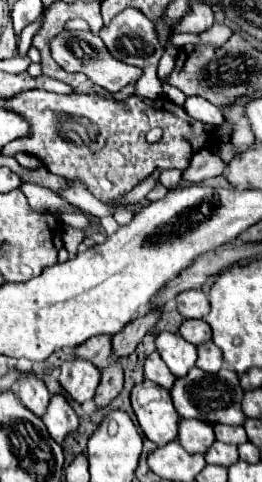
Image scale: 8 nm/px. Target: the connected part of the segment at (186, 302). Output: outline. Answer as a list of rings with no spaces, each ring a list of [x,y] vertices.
[[[186,290],[176,296],[178,312],[184,318],[204,318],[210,312],[208,296],[202,290]]]

